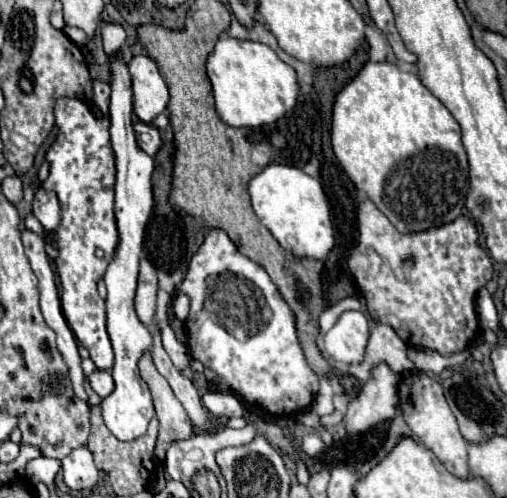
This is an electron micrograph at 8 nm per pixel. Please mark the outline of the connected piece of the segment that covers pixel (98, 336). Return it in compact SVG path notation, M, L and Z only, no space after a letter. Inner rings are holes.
M62 97L56 101L56 125L58 137L46 153L50 163L50 175L42 183L44 189L54 191L60 201L60 227L58 235L58 259L56 269L62 283L62 309L70 329L80 345L90 351L98 369L112 369L114 353L106 331L106 305L96 291L98 279L102 279L112 253L116 251L118 229L114 219L114 151L110 145L108 119L96 119L90 107L80 99ZM102 249L104 257L98 259L94 251Z

